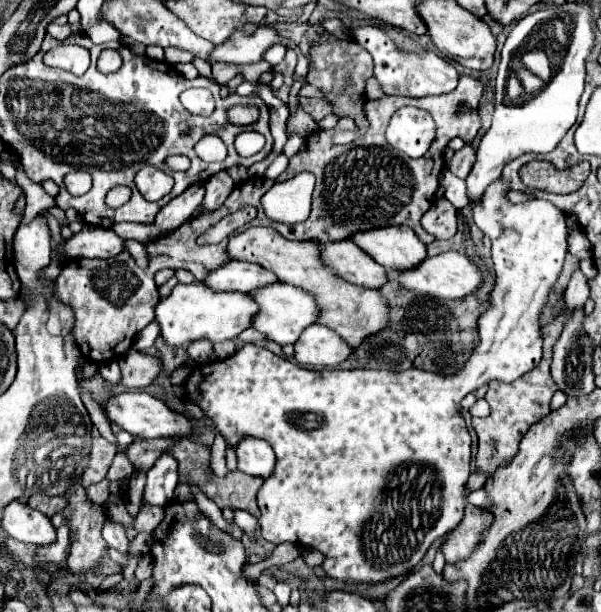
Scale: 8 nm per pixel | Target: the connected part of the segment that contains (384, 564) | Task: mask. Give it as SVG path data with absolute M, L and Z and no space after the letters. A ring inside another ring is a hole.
M499 178L495 184L491 184L485 192L485 196L471 204L473 208L473 218L475 224L491 236L493 242L493 266L495 266L495 288L491 292L489 298L489 308L487 312L479 318L479 342L475 344L471 358L453 374L453 376L441 376L435 372L427 372L421 368L409 368L409 370L401 370L401 372L389 372L389 370L363 370L363 368L355 368L355 370L335 370L335 368L325 368L325 370L307 370L303 366L297 366L281 356L275 356L273 352L259 348L255 344L245 344L243 348L239 348L233 356L225 358L225 360L215 360L211 364L199 364L195 366L195 370L191 372L191 376L185 382L185 396L187 400L199 404L203 408L203 412L213 418L217 430L223 434L223 438L235 446L237 440L241 436L257 436L257 438L265 438L275 456L275 472L265 480L265 484L259 490L257 496L257 504L261 510L259 516L259 530L261 536L273 544L281 544L281 542L299 542L303 546L311 546L317 548L325 554L323 560L323 568L327 572L327 576L337 578L337 580L349 580L349 582L381 582L399 574L409 572L427 552L427 548L439 538L445 536L447 532L451 532L459 520L463 518L463 510L467 506L467 478L471 474L471 436L467 432L465 426L465 418L461 414L461 400L481 388L484 384L489 384L491 380L499 380L499 382L511 382L517 380L519 376L523 376L525 372L533 370L539 360L541 360L541 346L543 346L543 336L541 336L541 312L545 308L545 304L549 302L549 294L563 270L563 260L567 254L567 222L565 216L559 208L555 208L551 202L547 200L529 200L523 204L511 204L505 200L505 194L509 190L509 184ZM387 488L387 510L383 506L383 492ZM387 514L387 522L377 522L381 520L381 516Z

